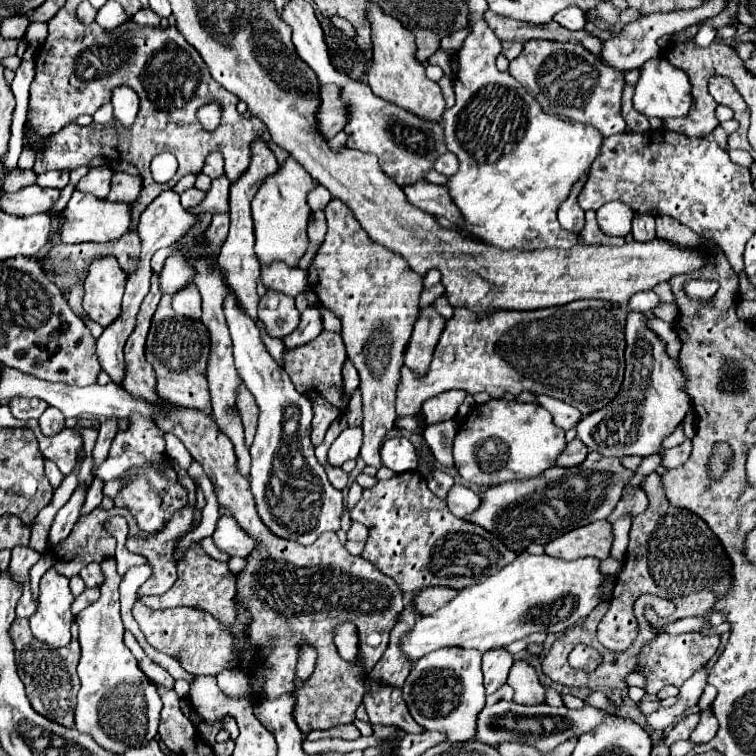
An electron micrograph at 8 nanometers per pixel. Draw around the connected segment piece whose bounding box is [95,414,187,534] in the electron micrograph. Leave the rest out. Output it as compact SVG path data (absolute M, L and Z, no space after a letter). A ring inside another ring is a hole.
M133 414L129 428L119 431L109 450L107 460L95 468L95 476L103 482L111 480L125 480L121 492L115 496L113 504L119 508L127 508L141 530L149 534L157 534L173 516L173 512L187 506L187 488L183 488L179 482L163 476L161 468L165 466L167 454L165 454L165 432L157 426L151 426L151 418L145 418L141 414ZM131 468L139 468L139 472L131 478L127 478L127 472Z

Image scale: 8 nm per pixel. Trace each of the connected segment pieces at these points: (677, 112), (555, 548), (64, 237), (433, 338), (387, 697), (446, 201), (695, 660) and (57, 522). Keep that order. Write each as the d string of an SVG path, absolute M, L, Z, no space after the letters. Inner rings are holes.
M665 58L649 60L641 66L639 80L635 84L633 106L647 118L675 118L691 110L691 84L683 70L671 66Z
M607 520L591 522L589 526L571 530L549 542L545 546L545 554L561 560L577 560L577 558L593 556L602 561L610 556L611 542L613 542L611 524Z
M79 190L72 193L63 210L63 224L59 228L59 240L63 244L79 244L79 242L107 242L123 236L127 232L127 204L99 200L91 194L81 194Z
M433 304L421 310L415 322L411 342L407 344L405 350L405 364L411 366L413 370L419 370L419 374L423 374L423 370L427 370L427 366L431 364L431 356L443 328L445 328L445 318L435 310Z
M375 690L375 694L365 694L363 704L369 714L371 724L395 726L407 734L419 734L423 728L411 718L401 690Z
M419 180L415 184L405 186L403 192L407 200L419 210L431 216L445 216L451 222L459 222L459 210L455 210L455 204L451 202L451 196L447 194L445 186L437 186L427 180Z
M687 632L681 636L657 634L647 648L643 648L637 656L639 672L647 674L647 696L655 696L663 686L681 686L703 662L707 662L719 646L719 636L701 636L697 632Z
M79 486L73 492L73 496L69 498L69 502L57 512L57 516L55 516L53 524L51 524L51 530L49 530L49 542L51 542L49 546L59 544L69 536L75 522L79 520L79 506L83 506L83 496L85 494L87 494L87 488Z

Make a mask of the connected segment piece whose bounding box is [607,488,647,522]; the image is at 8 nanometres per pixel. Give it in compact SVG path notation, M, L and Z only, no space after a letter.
M639 488L635 494L631 494L631 496L623 496L619 502L617 502L617 506L615 506L615 510L611 512L611 516L607 518L609 522L615 522L619 516L623 516L623 514L629 514L631 512L631 516L635 516L635 514L639 514L643 508L647 508L647 496L643 494L643 490Z

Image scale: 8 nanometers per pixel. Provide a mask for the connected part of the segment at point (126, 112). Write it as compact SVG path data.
M119 86L113 90L111 104L115 108L115 118L127 126L135 120L137 112L139 112L139 96L135 94L135 90L131 90L127 86Z

